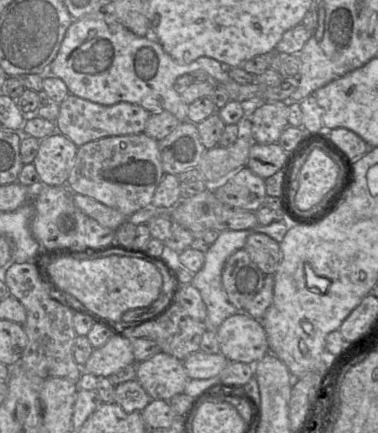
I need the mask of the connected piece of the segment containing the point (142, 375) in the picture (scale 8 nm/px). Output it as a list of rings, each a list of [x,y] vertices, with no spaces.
[[[165,352],[136,363],[136,380],[151,399],[168,401],[184,393],[189,379],[183,361]]]

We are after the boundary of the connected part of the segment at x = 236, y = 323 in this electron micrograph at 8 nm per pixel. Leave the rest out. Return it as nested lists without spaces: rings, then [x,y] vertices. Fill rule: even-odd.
[[[237,312],[216,330],[220,353],[232,362],[255,364],[267,353],[269,344],[261,319]]]

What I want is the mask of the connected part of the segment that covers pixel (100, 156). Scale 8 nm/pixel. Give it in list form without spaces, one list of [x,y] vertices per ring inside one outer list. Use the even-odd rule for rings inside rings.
[[[143,132],[104,137],[79,146],[67,186],[73,193],[91,197],[130,216],[152,204],[164,175],[158,141]]]

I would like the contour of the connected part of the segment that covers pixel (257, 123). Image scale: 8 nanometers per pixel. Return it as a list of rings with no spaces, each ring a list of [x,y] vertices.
[[[270,101],[248,111],[254,143],[278,143],[288,123],[288,101]]]

